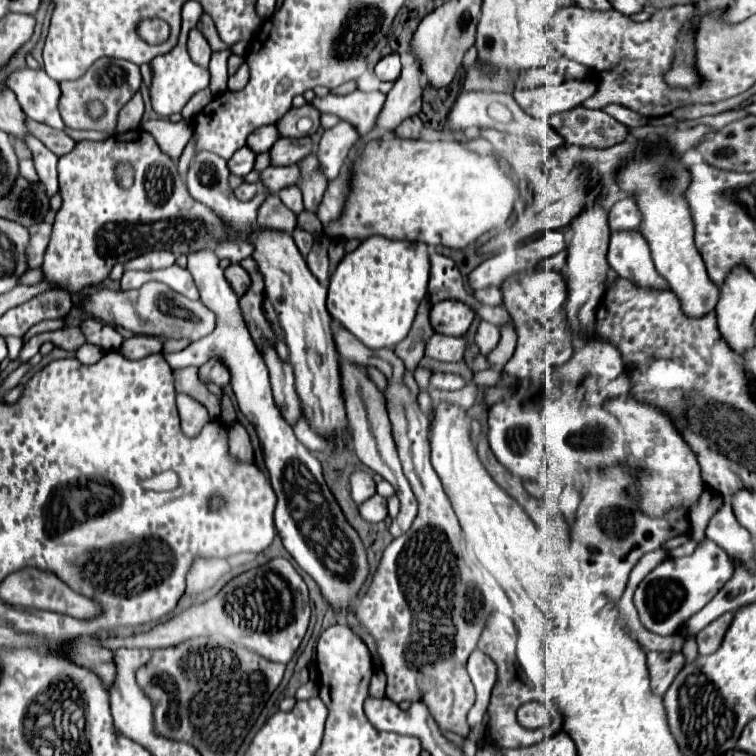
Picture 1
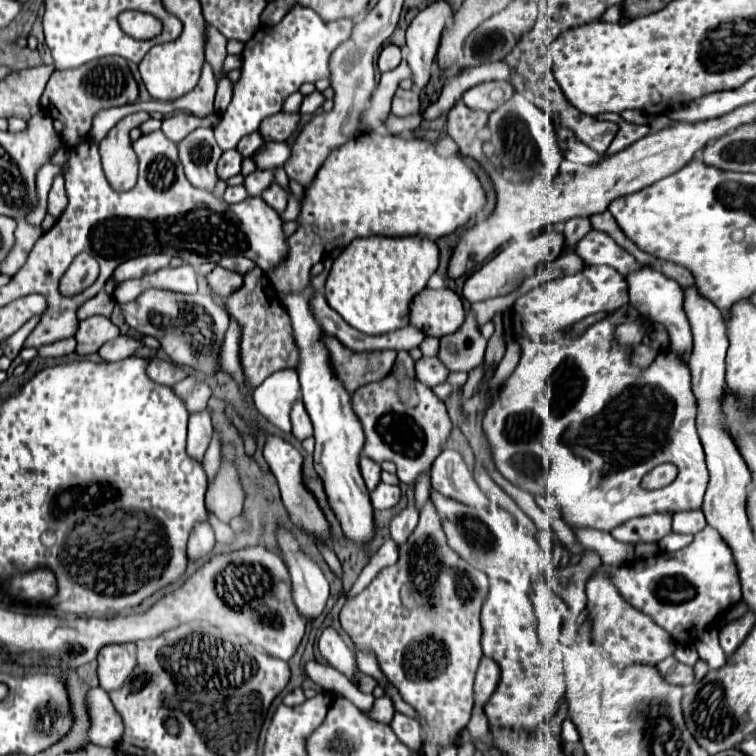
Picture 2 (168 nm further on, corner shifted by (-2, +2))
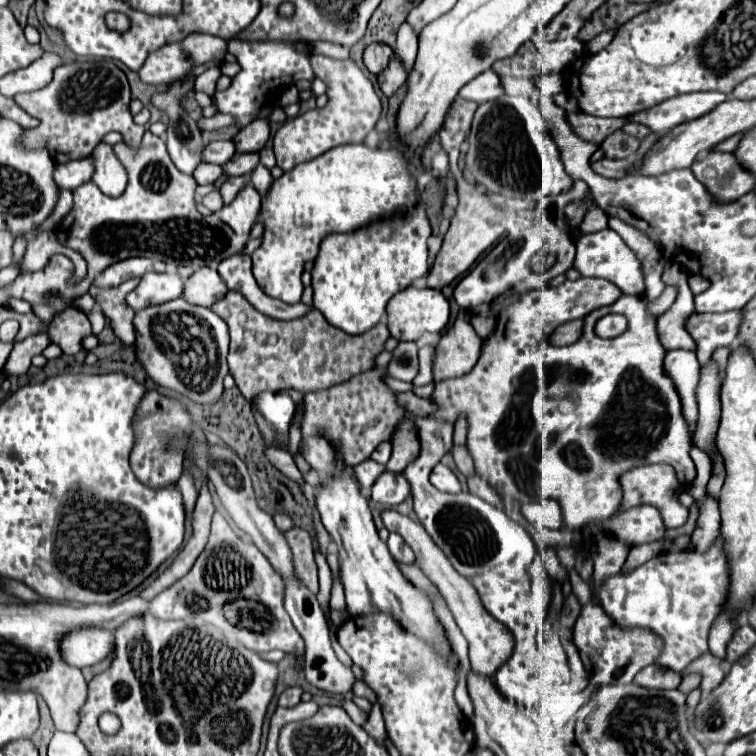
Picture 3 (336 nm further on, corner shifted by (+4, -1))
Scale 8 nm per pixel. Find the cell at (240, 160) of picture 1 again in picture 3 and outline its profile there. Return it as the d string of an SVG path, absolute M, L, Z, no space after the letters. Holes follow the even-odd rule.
M200 163L200 165L196 167L196 173L194 173L192 177L196 179L198 185L210 185L210 183L214 183L220 175L222 175L222 167L220 167L220 165Z

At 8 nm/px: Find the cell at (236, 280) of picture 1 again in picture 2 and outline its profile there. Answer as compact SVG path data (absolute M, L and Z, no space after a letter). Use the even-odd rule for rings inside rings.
M216 266L208 276L206 276L210 288L222 296L222 298L228 298L230 294L234 294L234 290L240 290L242 288L242 282L244 282L244 276L238 274L238 272L232 272L232 270L226 270L222 266Z

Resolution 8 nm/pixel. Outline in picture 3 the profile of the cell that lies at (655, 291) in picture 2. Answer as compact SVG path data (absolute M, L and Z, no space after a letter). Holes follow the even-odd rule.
M668 351L664 359L664 369L674 381L678 395L682 399L682 413L688 421L690 435L696 431L696 385L700 381L700 363L692 351Z

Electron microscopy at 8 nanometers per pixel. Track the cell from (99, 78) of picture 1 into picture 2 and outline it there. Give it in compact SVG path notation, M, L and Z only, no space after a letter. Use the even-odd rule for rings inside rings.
M106 56L88 62L76 70L64 70L64 72L56 70L46 84L40 106L44 112L50 112L52 118L64 122L62 138L72 148L88 138L90 122L98 110L130 104L136 98L138 98L138 84L128 68L128 62L122 56Z

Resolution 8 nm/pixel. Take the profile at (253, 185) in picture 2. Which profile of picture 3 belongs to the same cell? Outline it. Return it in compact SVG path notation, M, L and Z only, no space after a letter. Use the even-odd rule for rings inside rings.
M230 177L230 179L226 179L226 181L222 183L220 195L222 195L224 205L228 205L228 203L238 195L238 189L240 189L246 181L250 181L250 179L248 179L248 177Z

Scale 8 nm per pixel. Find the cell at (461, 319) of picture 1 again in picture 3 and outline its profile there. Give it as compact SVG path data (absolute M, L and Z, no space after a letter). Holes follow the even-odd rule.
M408 287L408 289L396 293L396 297L392 297L392 301L388 301L386 315L388 315L388 329L394 339L418 341L424 333L442 333L442 329L448 325L450 305L448 305L446 297L436 289Z

